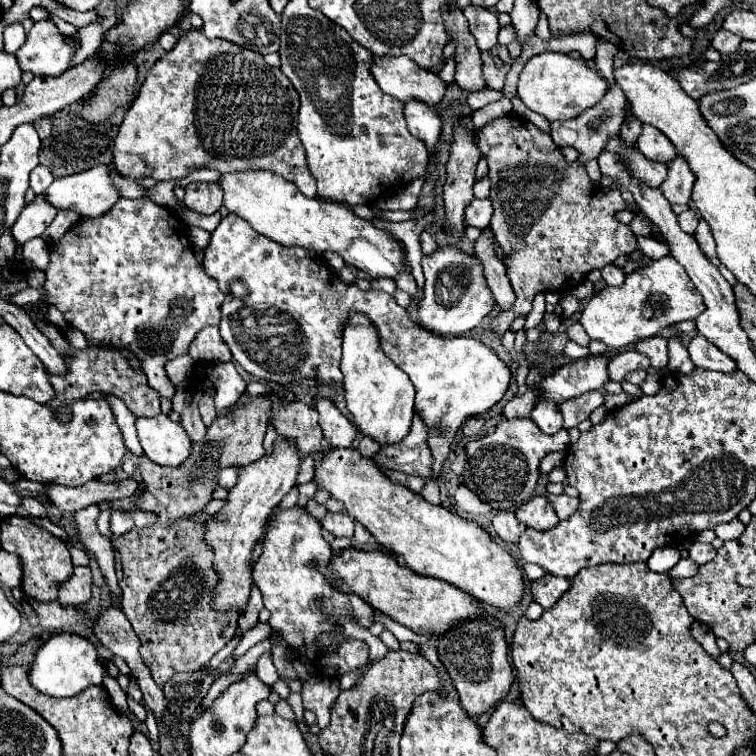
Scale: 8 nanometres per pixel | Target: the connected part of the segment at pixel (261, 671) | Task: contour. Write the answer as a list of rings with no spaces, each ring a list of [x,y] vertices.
[[[264,654],[258,664],[256,664],[256,676],[266,684],[266,686],[272,686],[276,680],[278,680],[278,674],[276,674],[276,668],[270,660],[270,654]]]

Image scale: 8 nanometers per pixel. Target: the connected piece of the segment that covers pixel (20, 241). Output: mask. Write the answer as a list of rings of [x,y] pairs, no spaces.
[[[36,196],[34,202],[30,202],[20,218],[16,220],[16,224],[12,226],[12,238],[18,246],[24,246],[28,240],[42,236],[42,232],[50,226],[50,222],[56,216],[56,208],[48,208],[48,204],[44,204],[42,200],[44,196]]]

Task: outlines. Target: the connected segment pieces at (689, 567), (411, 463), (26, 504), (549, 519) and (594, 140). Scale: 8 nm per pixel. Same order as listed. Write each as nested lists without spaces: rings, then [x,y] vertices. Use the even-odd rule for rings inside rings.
[[[686,558],[686,560],[680,560],[680,562],[668,572],[668,576],[670,576],[670,578],[690,578],[690,576],[694,576],[696,572],[698,572],[698,564],[692,562],[690,558]]]
[[[414,416],[412,432],[392,448],[380,448],[374,456],[376,466],[408,472],[414,476],[426,478],[428,468],[432,466],[432,454],[428,452],[428,444],[424,440],[424,424],[420,424],[420,416]]]
[[[24,496],[20,508],[22,508],[22,512],[24,512],[26,516],[30,516],[30,518],[48,518],[46,508],[44,508],[36,498],[32,498],[32,496]]]
[[[536,496],[536,498],[528,500],[526,504],[522,504],[518,508],[516,516],[524,526],[534,528],[538,532],[554,528],[558,524],[558,516],[556,516],[556,512],[552,512],[552,506],[548,504],[548,500],[544,496]]]
[[[610,86],[608,92],[602,96],[602,100],[598,104],[594,104],[592,108],[588,108],[586,112],[582,112],[580,116],[576,116],[576,120],[566,120],[564,124],[556,124],[552,122],[552,140],[556,146],[564,148],[564,146],[572,146],[578,150],[578,162],[584,166],[588,160],[594,160],[608,144],[610,138],[618,136],[620,132],[620,124],[626,118],[626,106],[628,102],[624,100],[624,92],[620,92],[620,88]]]

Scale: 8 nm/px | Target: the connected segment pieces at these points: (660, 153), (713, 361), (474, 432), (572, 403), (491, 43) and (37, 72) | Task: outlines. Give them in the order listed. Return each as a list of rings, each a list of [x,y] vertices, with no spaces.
[[[644,124],[642,128],[644,128],[644,132],[640,134],[638,150],[640,150],[648,160],[662,162],[662,164],[672,162],[672,160],[676,158],[676,148],[672,148],[672,144],[668,144],[668,138],[666,138],[660,130],[648,128],[646,124]]]
[[[694,336],[692,342],[688,344],[688,352],[692,362],[698,368],[706,368],[706,370],[718,370],[718,372],[734,372],[738,370],[736,362],[726,356],[724,352],[720,352],[712,342],[708,342],[704,336]]]
[[[468,418],[462,426],[462,432],[466,436],[480,436],[482,434],[482,428],[484,428],[484,418]]]
[[[586,392],[576,398],[564,400],[560,404],[560,412],[564,416],[564,428],[574,428],[582,420],[586,420],[598,406],[604,404],[604,396],[600,392]]]
[[[466,6],[464,16],[468,20],[470,34],[476,38],[476,46],[480,50],[490,50],[496,46],[496,34],[498,34],[498,18],[494,12],[480,8],[480,6]]]
[[[34,22],[26,34],[26,42],[16,50],[16,60],[22,72],[32,72],[34,76],[60,76],[68,70],[70,58],[76,50],[64,44],[60,30],[48,22]]]

